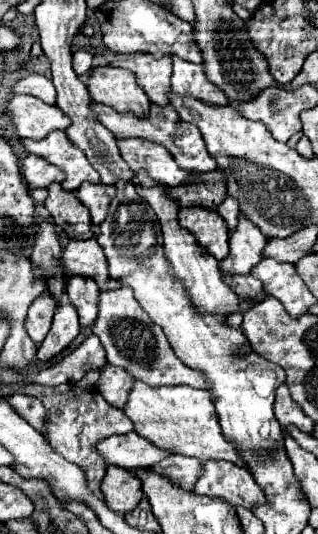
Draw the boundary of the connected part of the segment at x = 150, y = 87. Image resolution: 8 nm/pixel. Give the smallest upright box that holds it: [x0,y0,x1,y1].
[113,54,171,106]

